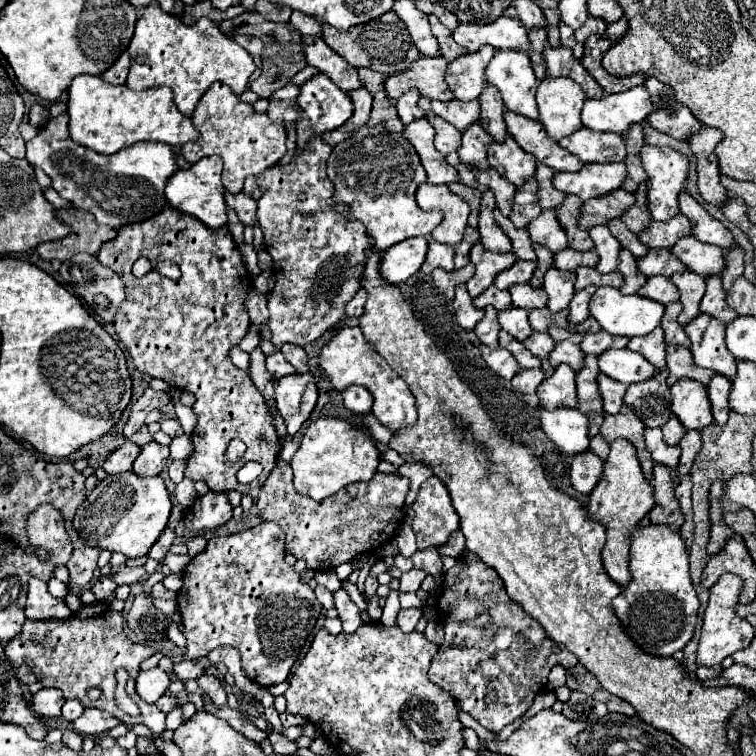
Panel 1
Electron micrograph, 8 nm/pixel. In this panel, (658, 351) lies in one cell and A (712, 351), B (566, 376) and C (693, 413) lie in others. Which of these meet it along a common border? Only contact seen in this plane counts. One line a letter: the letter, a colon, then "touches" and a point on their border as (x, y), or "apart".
A: apart
B: apart
C: apart

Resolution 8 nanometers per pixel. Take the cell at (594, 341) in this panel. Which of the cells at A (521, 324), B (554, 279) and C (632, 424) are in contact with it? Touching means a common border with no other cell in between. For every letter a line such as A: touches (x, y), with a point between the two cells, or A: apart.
A: apart
B: apart
C: apart

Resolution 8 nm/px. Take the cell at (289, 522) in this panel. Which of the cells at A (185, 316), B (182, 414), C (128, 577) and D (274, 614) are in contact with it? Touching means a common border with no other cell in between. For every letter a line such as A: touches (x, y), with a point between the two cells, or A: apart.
A: touches (270, 473)
B: apart
C: apart
D: touches (280, 528)

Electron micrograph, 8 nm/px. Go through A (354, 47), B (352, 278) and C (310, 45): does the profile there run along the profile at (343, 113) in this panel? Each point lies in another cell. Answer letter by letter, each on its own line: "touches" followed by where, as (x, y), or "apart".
A: apart
B: touches (308, 143)
C: touches (333, 82)

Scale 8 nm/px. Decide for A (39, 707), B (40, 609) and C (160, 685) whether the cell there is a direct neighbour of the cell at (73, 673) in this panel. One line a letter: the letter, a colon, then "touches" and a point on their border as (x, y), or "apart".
A: touches (57, 688)
B: touches (49, 619)
C: touches (138, 693)

